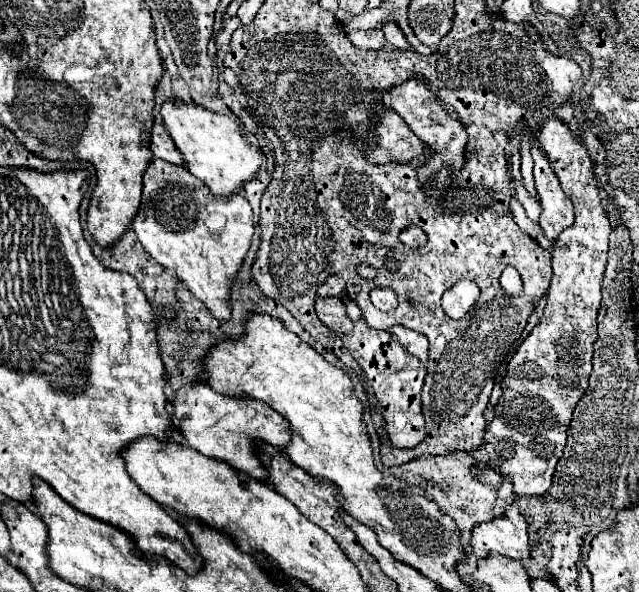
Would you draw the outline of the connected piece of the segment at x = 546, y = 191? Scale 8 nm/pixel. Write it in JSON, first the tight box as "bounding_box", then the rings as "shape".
{"bounding_box":[532,144,574,240],"shape":[[[536,144],[532,146],[532,158],[536,160],[536,192],[542,206],[542,226],[546,236],[556,240],[564,228],[574,224],[574,208],[562,192],[544,152]]]}

